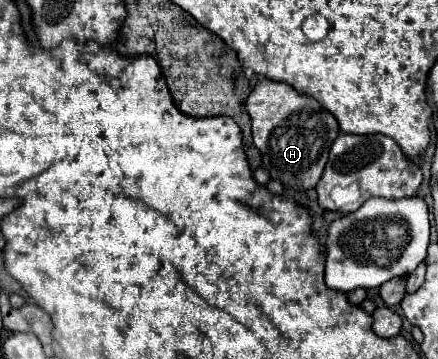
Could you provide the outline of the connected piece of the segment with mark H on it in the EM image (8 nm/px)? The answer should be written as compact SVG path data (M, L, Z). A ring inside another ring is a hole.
M261 79L255 85L255 89L251 91L251 95L247 99L247 111L253 121L253 143L261 151L263 167L269 169L271 179L281 179L285 183L285 187L291 187L297 191L315 187L323 175L331 143L339 135L337 119L323 105L319 105L313 97L295 91L295 87L291 87L287 83L271 81L271 79Z

